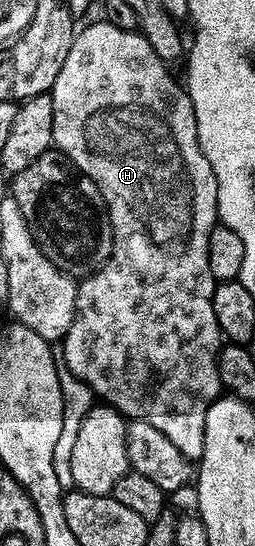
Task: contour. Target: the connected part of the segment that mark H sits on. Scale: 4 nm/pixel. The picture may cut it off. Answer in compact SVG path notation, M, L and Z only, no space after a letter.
M104 22L98 24L89 24L85 29L78 31L73 37L73 45L67 54L67 58L63 62L63 66L59 70L59 78L55 78L51 89L53 98L53 143L56 151L64 152L65 156L71 163L80 170L87 178L91 178L91 182L95 182L95 186L101 191L101 197L105 200L105 208L109 212L109 221L113 227L113 249L109 255L109 261L102 264L100 268L91 276L84 277L77 284L77 301L75 302L75 318L71 322L71 330L66 334L63 341L65 347L65 357L63 363L69 368L71 374L83 381L104 403L111 408L116 408L122 416L132 418L134 420L142 420L151 426L155 426L155 430L159 430L159 434L167 434L167 438L171 438L171 442L175 444L190 460L190 462L200 461L203 454L203 442L205 441L205 423L207 422L207 410L212 406L214 400L222 395L223 389L221 379L219 378L219 370L217 369L217 354L223 347L223 337L219 330L219 322L215 322L215 306L213 305L213 290L215 281L211 274L211 266L207 266L207 242L213 228L218 227L219 217L217 215L217 179L215 178L215 170L211 166L211 162L207 162L207 158L203 154L203 150L199 146L199 138L197 137L197 123L195 122L195 110L193 103L189 97L188 91L184 87L181 88L175 81L169 77L170 69L159 58L159 54L155 54L155 50L151 50L151 42L147 42L147 38L141 35L140 31L119 30L119 26L111 26Z

